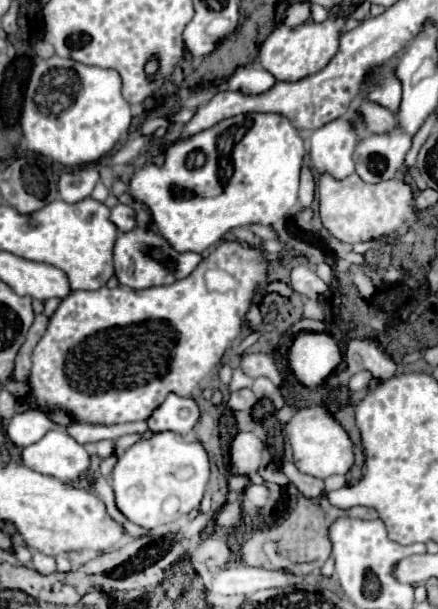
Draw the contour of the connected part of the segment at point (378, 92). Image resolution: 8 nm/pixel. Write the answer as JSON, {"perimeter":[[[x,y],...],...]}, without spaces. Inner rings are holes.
{"perimeter":[[[397,56],[381,64],[379,68],[369,70],[361,88],[361,96],[365,100],[379,104],[391,110],[393,114],[401,106],[401,82],[395,76],[395,66],[397,66]]]}

